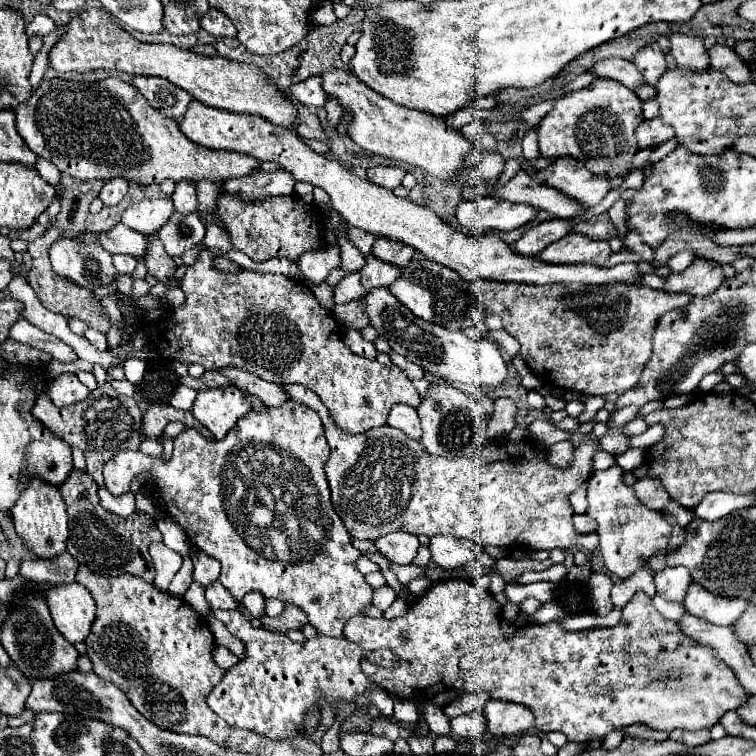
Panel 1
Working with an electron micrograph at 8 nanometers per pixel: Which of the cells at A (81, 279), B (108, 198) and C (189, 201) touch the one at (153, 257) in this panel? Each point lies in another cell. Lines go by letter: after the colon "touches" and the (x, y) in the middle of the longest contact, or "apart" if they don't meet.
A: apart
B: apart
C: apart

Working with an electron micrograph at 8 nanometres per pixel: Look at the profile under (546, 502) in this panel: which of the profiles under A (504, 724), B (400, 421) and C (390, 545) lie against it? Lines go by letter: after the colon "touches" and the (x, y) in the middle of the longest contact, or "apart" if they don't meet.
A: apart
B: touches (403, 432)
C: touches (397, 531)

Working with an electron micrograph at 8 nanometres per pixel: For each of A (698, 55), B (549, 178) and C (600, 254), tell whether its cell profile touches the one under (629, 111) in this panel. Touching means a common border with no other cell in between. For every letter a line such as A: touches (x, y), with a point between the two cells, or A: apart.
A: apart
B: touches (595, 174)
C: apart

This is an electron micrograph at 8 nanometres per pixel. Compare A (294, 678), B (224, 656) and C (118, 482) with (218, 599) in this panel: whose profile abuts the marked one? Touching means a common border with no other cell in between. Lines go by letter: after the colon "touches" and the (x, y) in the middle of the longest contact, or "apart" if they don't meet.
A: touches (225, 610)
B: apart
C: touches (228, 590)

